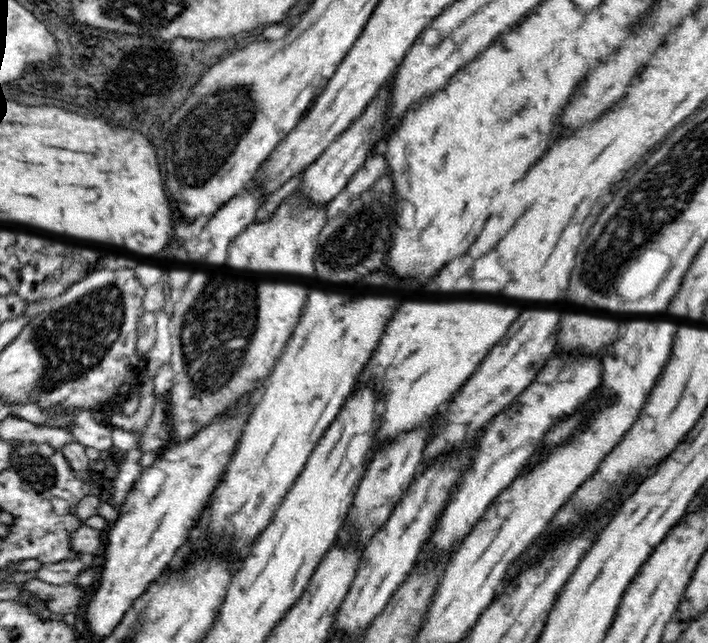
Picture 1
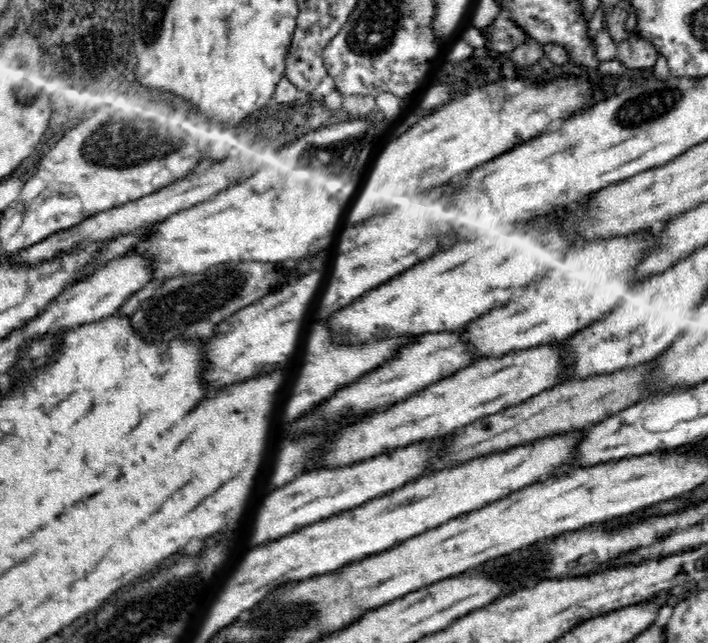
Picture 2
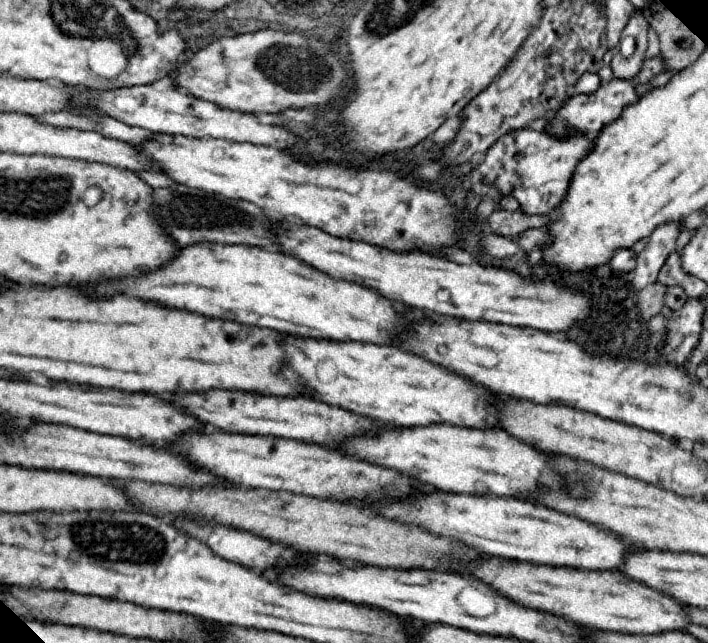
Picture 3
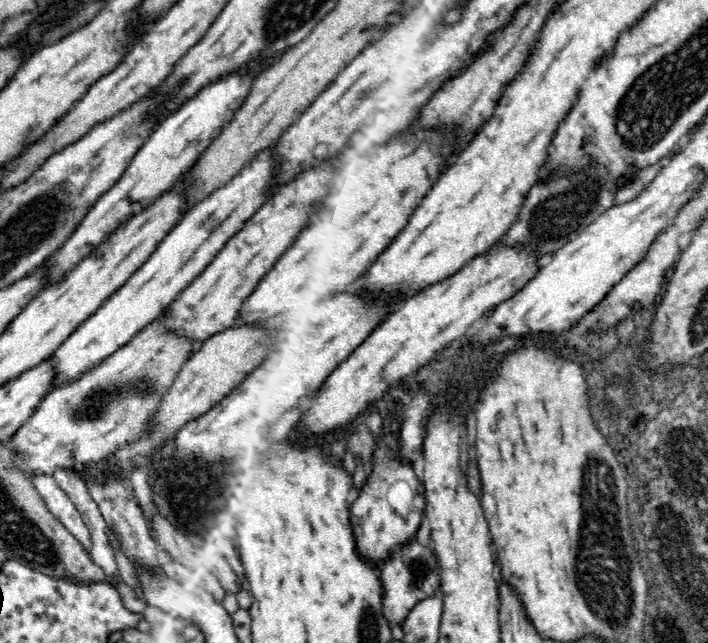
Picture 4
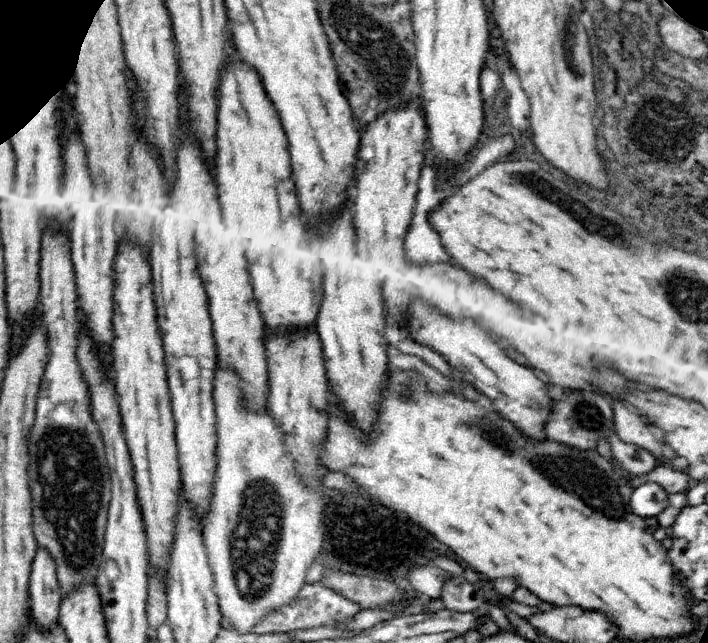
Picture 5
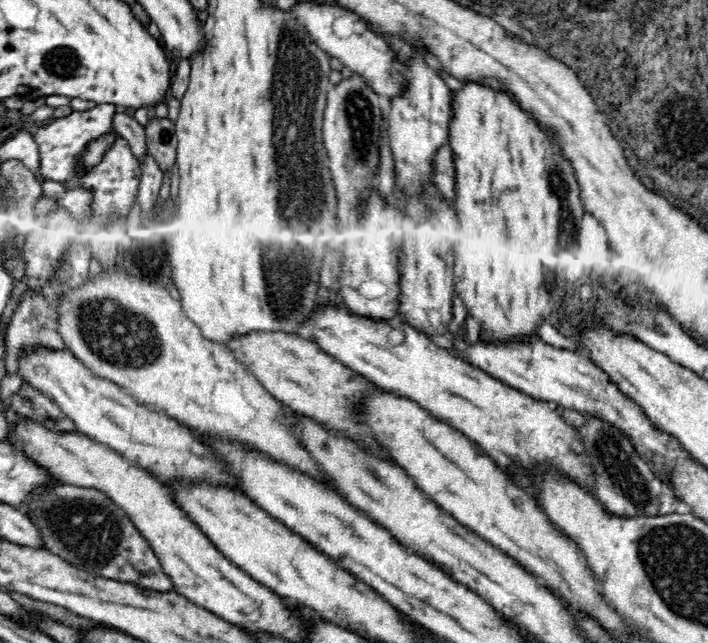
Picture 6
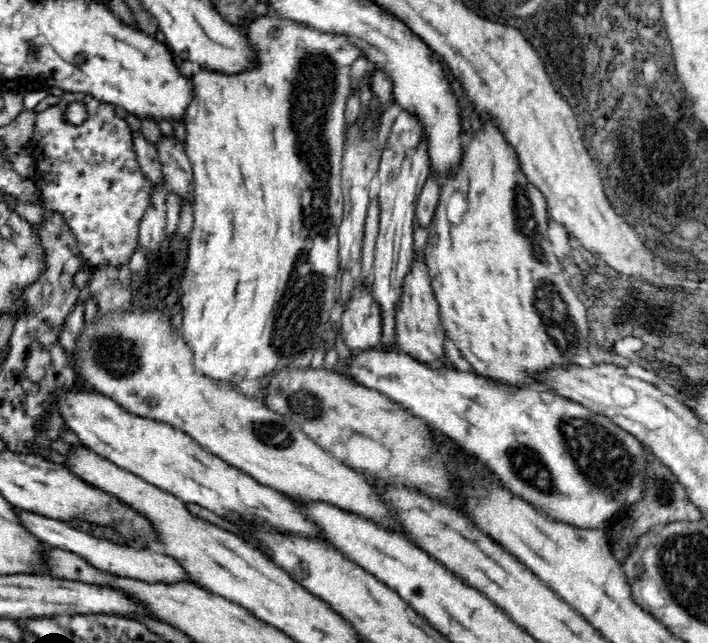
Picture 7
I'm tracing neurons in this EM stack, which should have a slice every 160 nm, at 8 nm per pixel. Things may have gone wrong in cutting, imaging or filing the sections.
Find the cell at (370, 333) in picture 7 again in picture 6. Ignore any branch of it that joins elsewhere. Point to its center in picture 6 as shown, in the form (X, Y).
(369, 287)

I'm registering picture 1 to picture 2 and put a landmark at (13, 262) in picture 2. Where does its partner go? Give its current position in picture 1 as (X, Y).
(374, 14)

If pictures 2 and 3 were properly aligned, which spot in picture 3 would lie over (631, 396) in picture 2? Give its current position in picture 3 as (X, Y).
(541, 587)

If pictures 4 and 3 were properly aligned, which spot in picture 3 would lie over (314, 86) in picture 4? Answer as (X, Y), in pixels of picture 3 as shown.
(177, 485)

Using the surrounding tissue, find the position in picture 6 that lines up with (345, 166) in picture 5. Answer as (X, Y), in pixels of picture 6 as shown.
(493, 386)

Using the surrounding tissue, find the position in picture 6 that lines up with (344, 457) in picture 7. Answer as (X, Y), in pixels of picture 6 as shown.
(344, 450)

